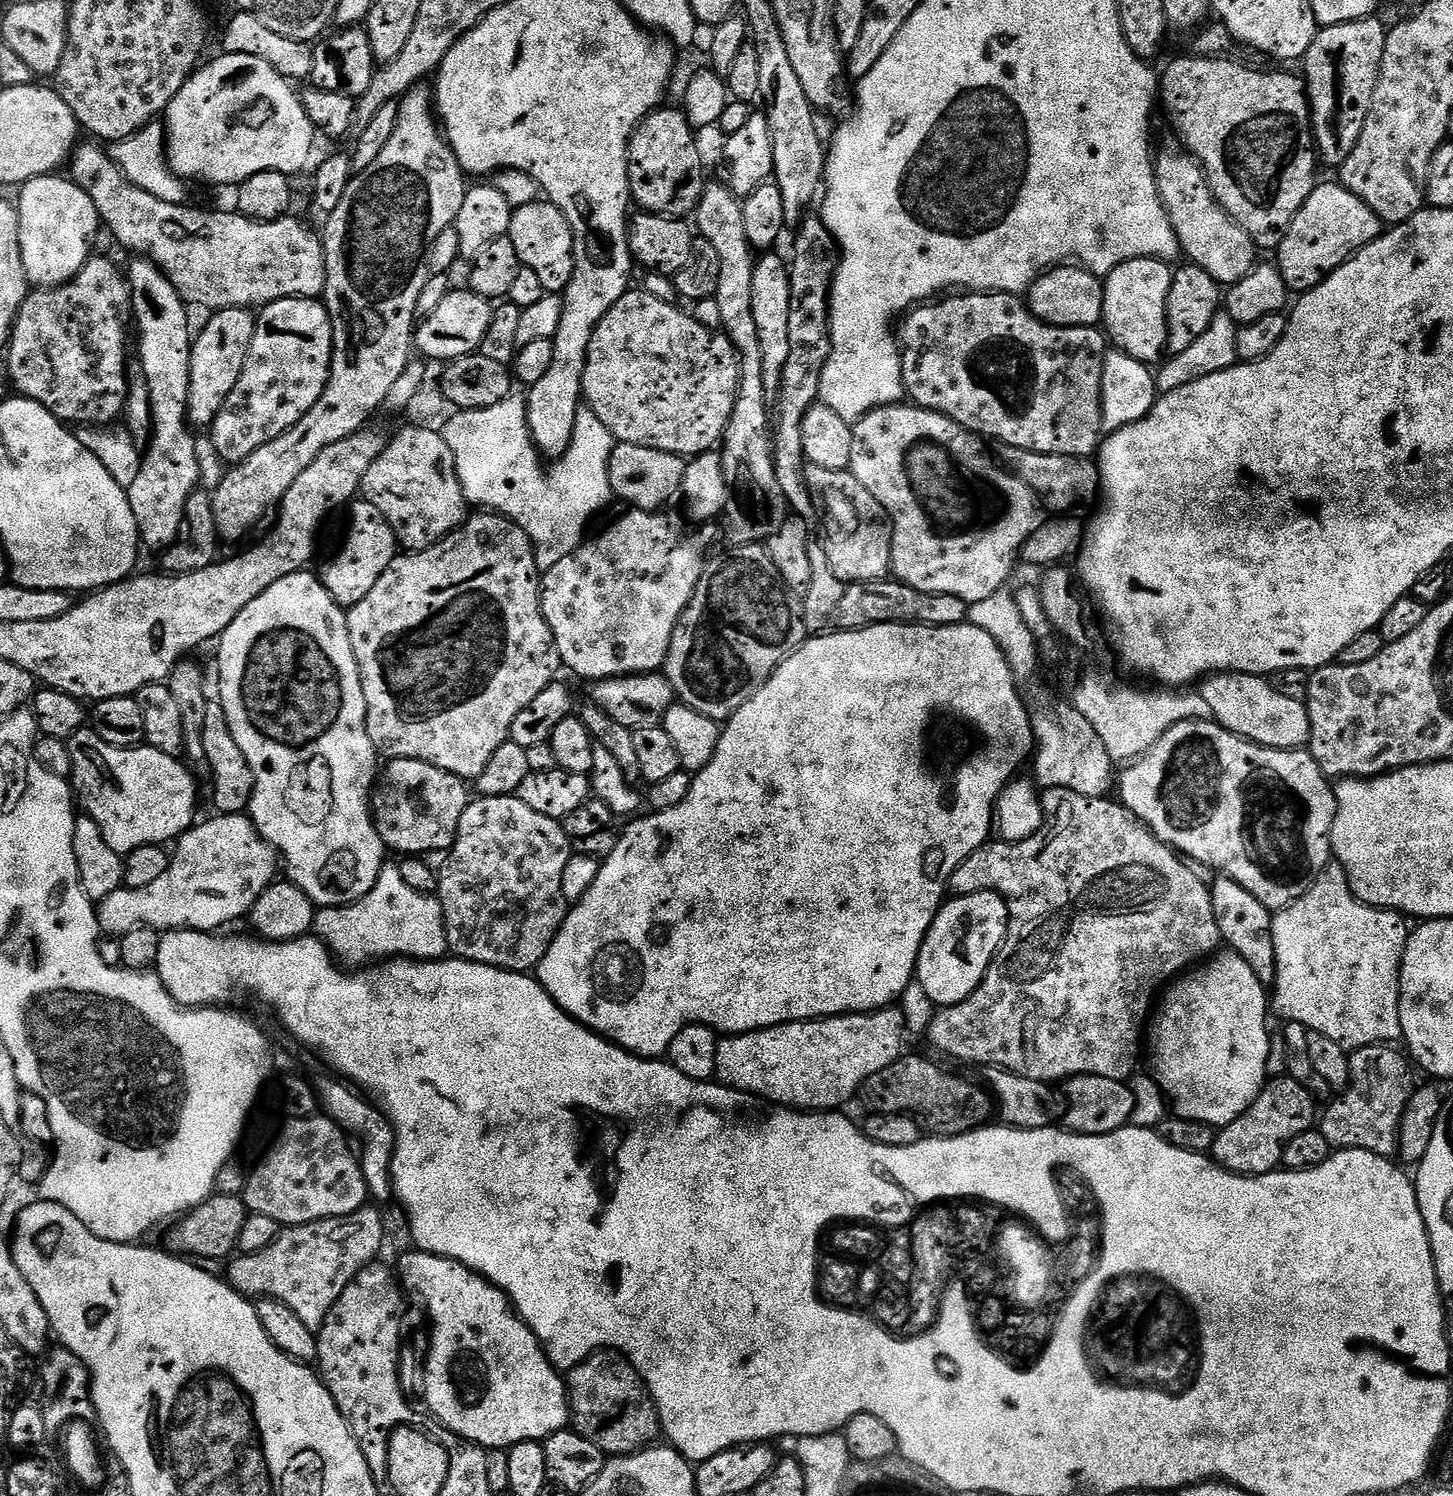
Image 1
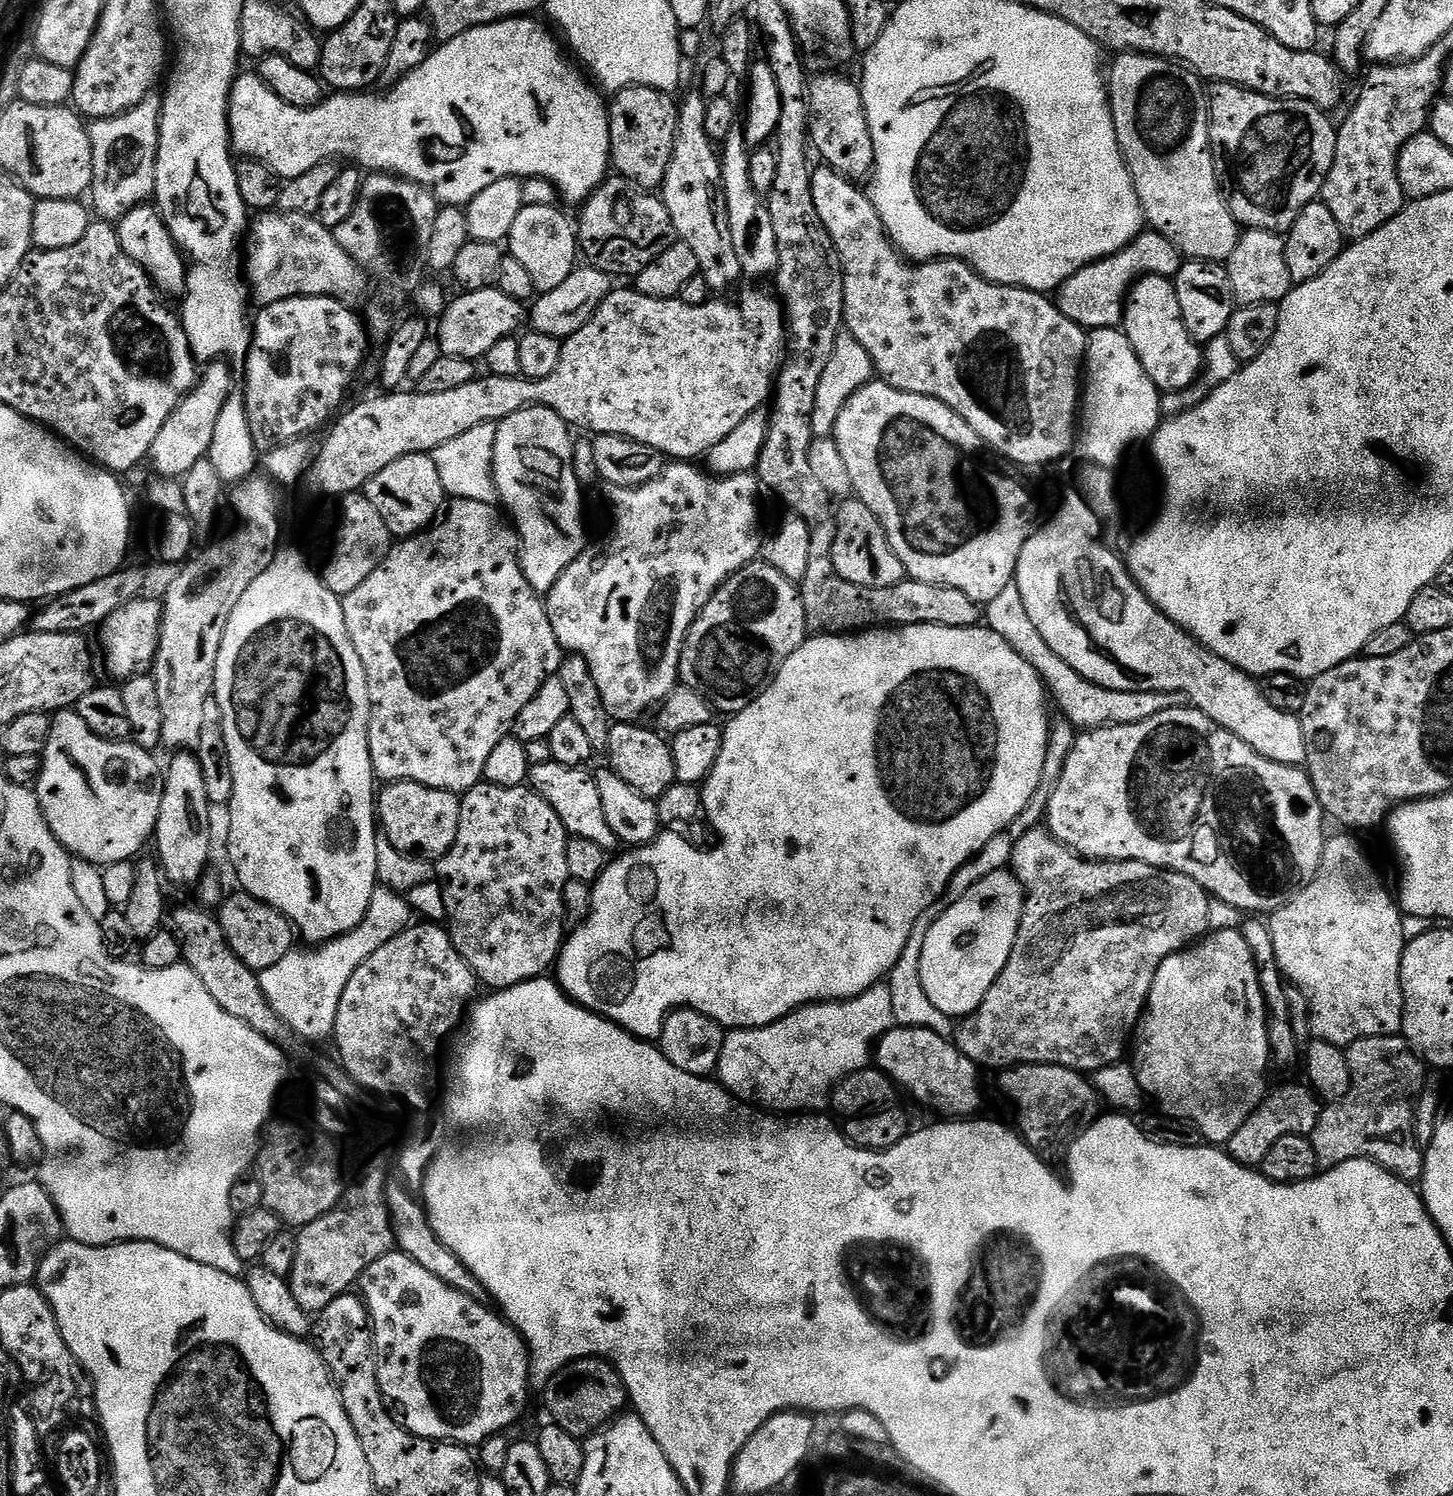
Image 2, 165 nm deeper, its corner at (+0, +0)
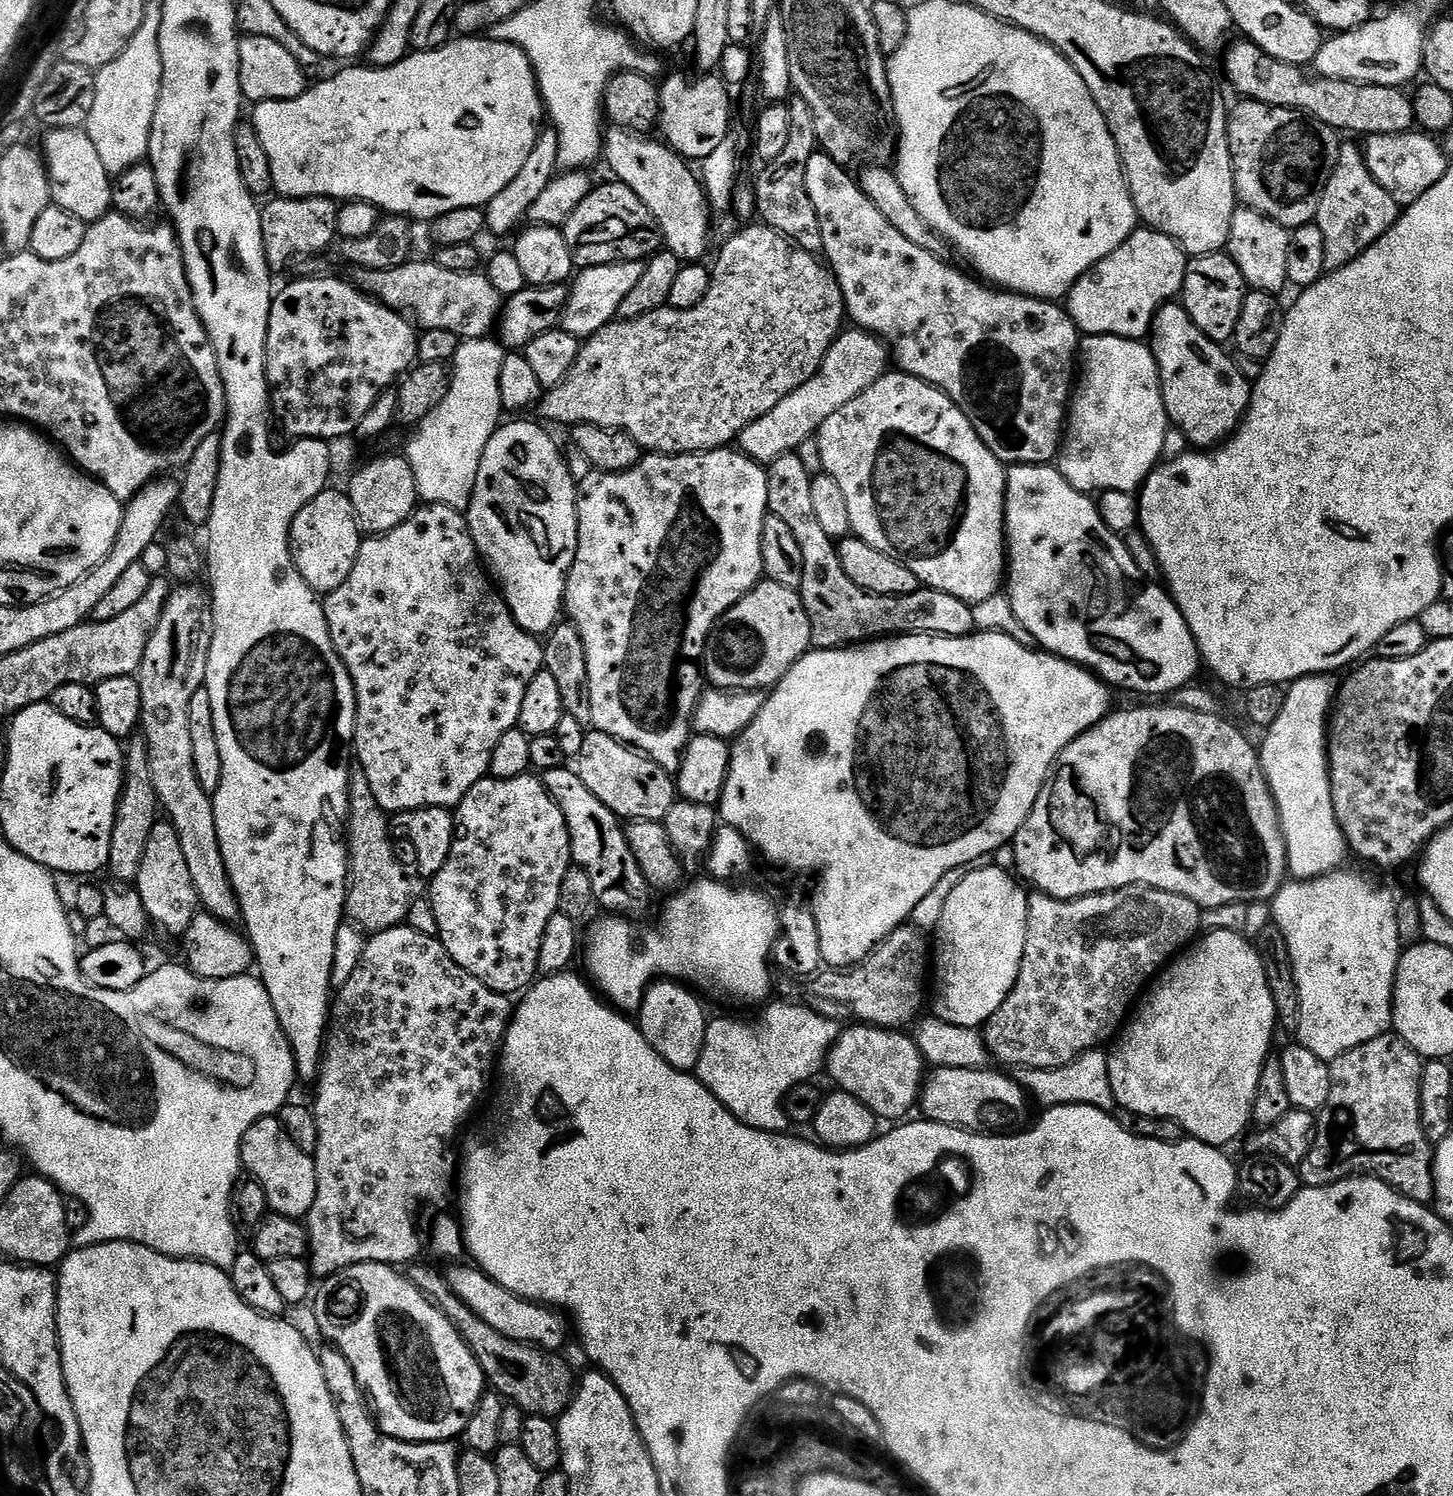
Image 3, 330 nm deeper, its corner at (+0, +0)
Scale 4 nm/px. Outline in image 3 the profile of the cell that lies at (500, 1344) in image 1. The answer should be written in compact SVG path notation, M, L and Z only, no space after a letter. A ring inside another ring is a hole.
M355 1264L349 1268L343 1268L341 1272L333 1272L321 1284L324 1285L321 1288L319 1285L314 1292L316 1324L326 1339L336 1343L337 1350L344 1355L344 1360L348 1363L345 1365L356 1375L356 1383L360 1385L374 1409L374 1416L380 1425L380 1431L385 1432L387 1436L393 1436L411 1444L439 1444L455 1441L457 1439L455 1436L463 1437L467 1433L470 1418L480 1407L480 1400L486 1391L486 1381L478 1358L474 1358L470 1346L460 1336L460 1331L450 1322L450 1318L442 1314L440 1307L433 1304L431 1300L427 1300L418 1290L418 1286L414 1286L403 1271L397 1270L391 1264Z

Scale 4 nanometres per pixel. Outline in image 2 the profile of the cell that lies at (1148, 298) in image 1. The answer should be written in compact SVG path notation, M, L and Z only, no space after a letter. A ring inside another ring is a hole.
M1145 276L1133 287L1124 310L1122 331L1130 338L1142 370L1156 383L1161 393L1185 392L1201 379L1204 353L1190 338L1178 306L1175 283L1165 276Z

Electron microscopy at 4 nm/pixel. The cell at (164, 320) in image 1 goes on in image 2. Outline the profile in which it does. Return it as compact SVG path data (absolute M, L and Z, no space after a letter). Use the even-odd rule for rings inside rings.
M151 203L139 204L130 214L126 214L115 225L118 242L122 242L122 250L142 266L142 270L160 289L161 293L169 297L183 297L188 291L188 270L186 257L176 245L176 240L170 234L159 208ZM169 292L169 293L168 293ZM172 295L172 296L171 296Z

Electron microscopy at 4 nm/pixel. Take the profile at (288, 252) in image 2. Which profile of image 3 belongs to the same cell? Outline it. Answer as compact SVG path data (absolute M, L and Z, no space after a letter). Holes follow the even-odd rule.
M409 259L397 268L374 270L356 268L354 283L361 292L392 308L410 314L421 329L449 331L464 340L483 340L497 327L502 311L502 297L490 286L487 275L475 272L442 270L434 262Z

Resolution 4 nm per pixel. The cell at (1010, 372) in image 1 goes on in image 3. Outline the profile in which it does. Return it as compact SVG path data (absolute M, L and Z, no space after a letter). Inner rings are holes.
M823 150L815 151L810 162L806 162L806 194L810 194L810 202L814 202L814 214L818 214L818 226L822 226L822 256L827 267L835 274L838 286L842 290L847 319L855 327L879 336L890 353L891 363L899 371L943 390L960 407L962 414L970 418L974 430L978 430L978 438L986 442L988 449L999 458L1001 464L1048 464L1055 461L1066 427L1070 397L1074 391L1074 373L1078 368L1078 349L1082 339L1080 329L1059 303L1037 300L1035 296L1022 296L1019 292L989 286L975 275L972 277L959 272L954 265L947 264L947 259L930 254L930 250L922 250L922 246L914 246L910 238L905 238L898 230L894 230L894 226L890 226L890 222L886 222L886 218L878 214L877 208L872 205L870 198L866 198L859 183L853 177L852 180L848 177L848 172L849 169L845 165L831 160Z

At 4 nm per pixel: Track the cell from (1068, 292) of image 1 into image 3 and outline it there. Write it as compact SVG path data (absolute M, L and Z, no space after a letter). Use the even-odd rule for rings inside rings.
M1147 226L1137 227L1135 232L1126 238L1118 250L1106 254L1094 267L1068 291L1066 311L1068 317L1076 324L1084 336L1121 336L1127 340L1143 341L1151 333L1152 319L1160 307L1175 301L1184 291L1184 279L1190 257L1174 242L1161 232L1154 232Z

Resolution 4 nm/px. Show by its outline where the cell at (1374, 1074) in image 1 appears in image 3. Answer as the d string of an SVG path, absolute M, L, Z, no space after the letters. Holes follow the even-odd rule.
M1385 1034L1358 1046L1349 1052L1343 1052L1331 1061L1333 1073L1339 1074L1338 1080L1344 1083L1344 1089L1339 1089L1338 1100L1348 1107L1348 1112L1332 1112L1325 1110L1319 1113L1316 1141L1310 1154L1298 1165L1300 1182L1306 1188L1324 1188L1345 1179L1350 1169L1336 1157L1336 1124L1348 1124L1352 1116L1357 1120L1356 1129L1348 1136L1348 1144L1352 1148L1361 1148L1364 1152L1400 1152L1400 1176L1405 1180L1402 1191L1405 1196L1413 1197L1425 1206L1433 1203L1436 1195L1436 1181L1434 1179L1434 1148L1429 1144L1422 1130L1420 1117L1420 1083L1424 1064L1422 1058L1410 1045L1398 1035Z

